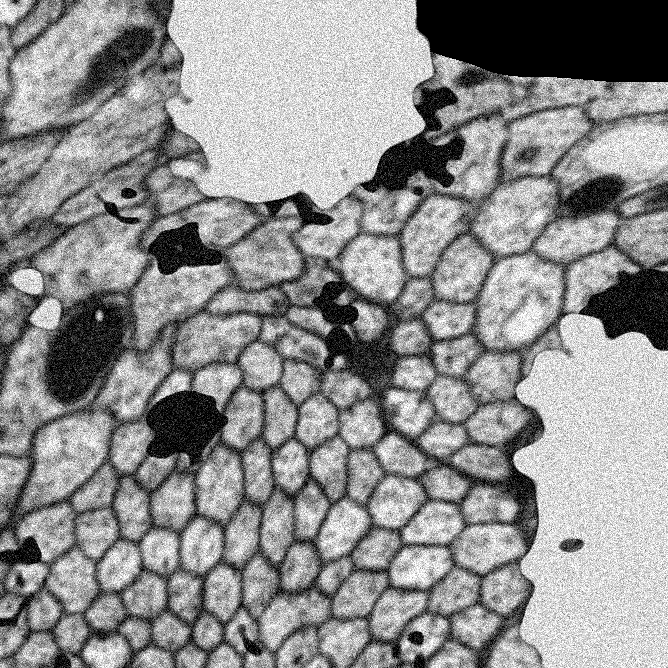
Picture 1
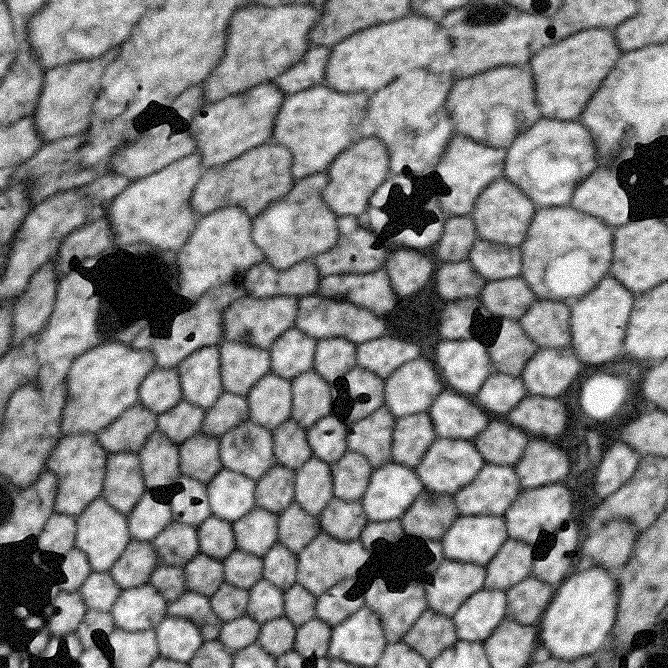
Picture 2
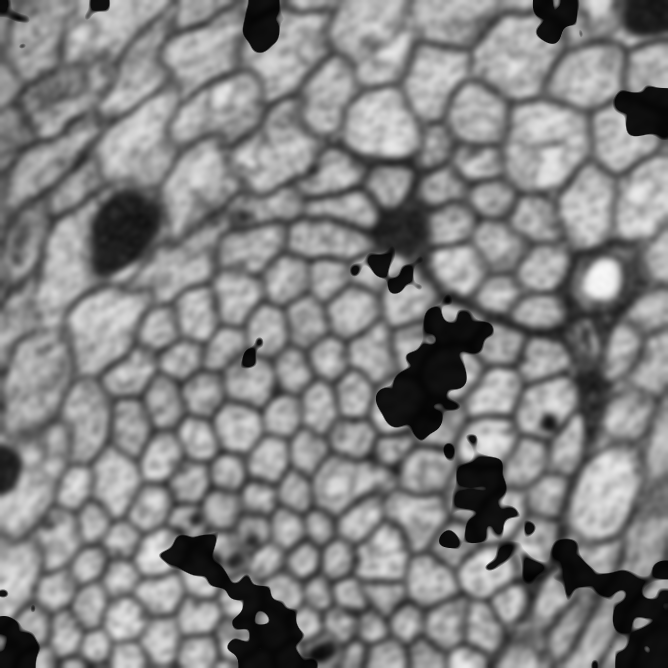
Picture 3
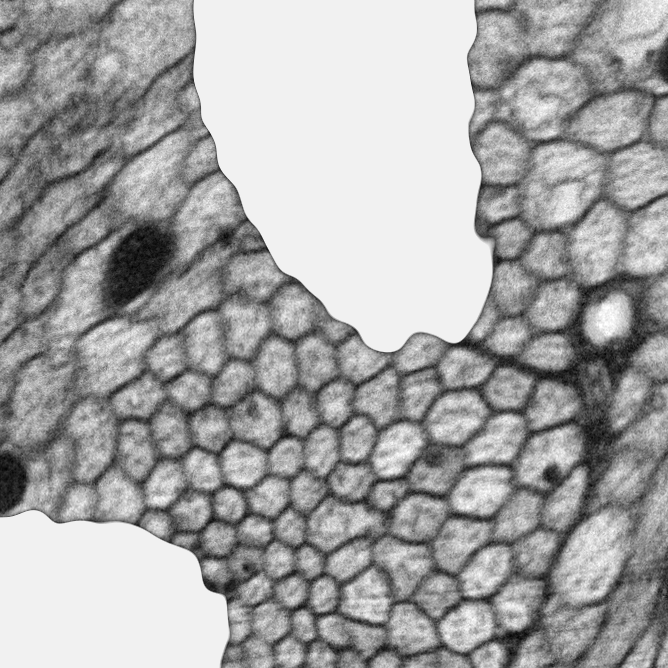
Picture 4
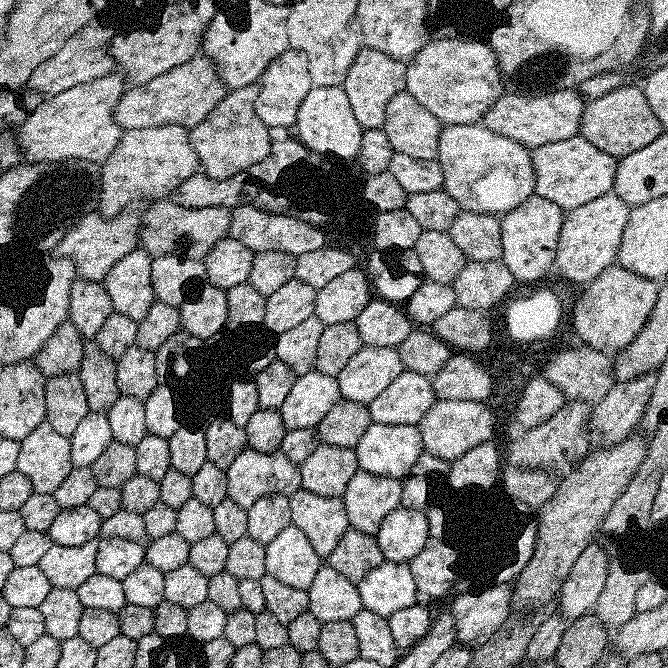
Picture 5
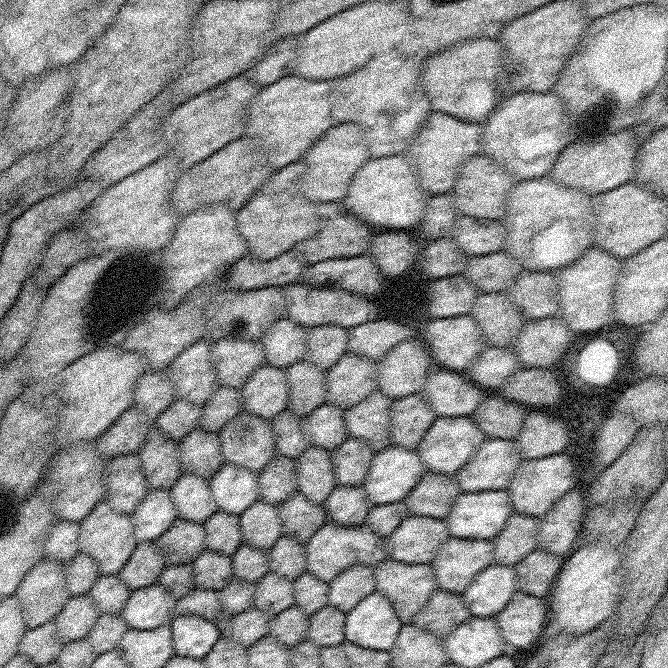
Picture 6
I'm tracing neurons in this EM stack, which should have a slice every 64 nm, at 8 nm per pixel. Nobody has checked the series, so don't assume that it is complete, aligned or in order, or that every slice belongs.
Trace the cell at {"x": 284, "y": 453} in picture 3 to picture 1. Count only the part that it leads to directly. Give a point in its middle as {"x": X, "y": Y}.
{"x": 222, "y": 594}

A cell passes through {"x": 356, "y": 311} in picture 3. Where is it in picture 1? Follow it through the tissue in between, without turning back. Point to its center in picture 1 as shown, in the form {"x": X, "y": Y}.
{"x": 320, "y": 418}

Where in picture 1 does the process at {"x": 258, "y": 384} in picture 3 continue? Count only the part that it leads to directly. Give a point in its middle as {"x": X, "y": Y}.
{"x": 220, "y": 483}

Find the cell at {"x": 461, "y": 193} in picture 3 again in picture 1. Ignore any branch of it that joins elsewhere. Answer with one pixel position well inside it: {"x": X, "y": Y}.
{"x": 411, "y": 338}

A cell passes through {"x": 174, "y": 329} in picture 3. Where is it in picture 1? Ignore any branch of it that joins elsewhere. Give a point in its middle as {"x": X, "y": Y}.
{"x": 130, "y": 446}

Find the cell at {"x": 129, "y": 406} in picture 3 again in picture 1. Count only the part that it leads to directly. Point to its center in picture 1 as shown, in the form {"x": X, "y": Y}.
{"x": 96, "y": 530}

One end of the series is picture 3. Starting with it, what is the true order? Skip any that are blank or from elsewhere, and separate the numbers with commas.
3, 4, 2, 6, 5, 1

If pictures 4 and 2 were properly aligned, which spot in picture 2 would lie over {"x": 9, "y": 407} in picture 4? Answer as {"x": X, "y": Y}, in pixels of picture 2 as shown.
{"x": 4, "y": 435}

